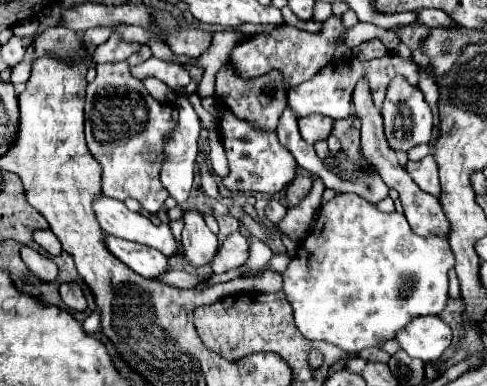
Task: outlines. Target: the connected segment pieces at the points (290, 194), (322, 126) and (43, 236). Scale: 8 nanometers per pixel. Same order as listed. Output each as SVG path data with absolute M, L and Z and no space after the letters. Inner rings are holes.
M299 174L287 188L287 202L289 206L295 206L311 188L311 176L309 174Z
M311 114L305 118L299 118L299 132L305 142L315 144L317 140L325 140L333 130L333 120L327 116Z
M35 230L33 232L33 240L43 248L43 250L47 250L49 254L61 254L61 244L59 244L59 240L55 238L55 234L51 232L51 230Z

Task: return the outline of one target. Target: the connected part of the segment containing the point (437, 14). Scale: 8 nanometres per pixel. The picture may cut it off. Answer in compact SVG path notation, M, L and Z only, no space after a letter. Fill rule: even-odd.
M421 8L417 12L417 20L425 26L449 26L451 24L451 18L443 12L443 10L427 10L427 8Z

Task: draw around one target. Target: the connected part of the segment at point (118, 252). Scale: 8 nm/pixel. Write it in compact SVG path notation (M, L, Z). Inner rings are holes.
M105 234L107 250L119 258L125 266L145 278L157 278L167 270L167 256L155 252L155 248L147 248L145 244L135 244L131 240L119 240L117 236Z

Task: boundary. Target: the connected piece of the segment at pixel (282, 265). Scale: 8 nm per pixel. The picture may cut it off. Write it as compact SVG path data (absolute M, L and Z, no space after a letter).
M287 252L285 254L275 254L273 260L271 260L271 264L267 268L275 270L275 272L283 272L289 266L289 262L291 262L291 256Z

